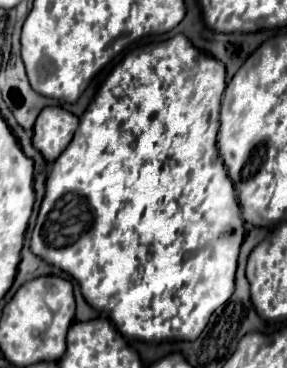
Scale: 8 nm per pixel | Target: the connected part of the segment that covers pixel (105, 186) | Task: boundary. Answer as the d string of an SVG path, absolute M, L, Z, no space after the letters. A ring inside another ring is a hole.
M174 36L162 44L158 44L152 52L144 56L128 54L106 78L96 98L86 108L80 126L74 134L70 146L60 154L60 158L52 164L50 176L46 180L46 196L40 206L40 214L36 220L36 228L32 232L30 250L40 256L44 262L64 270L72 278L80 282L82 296L86 302L104 312L118 332L126 338L138 338L146 342L162 342L162 340L196 340L206 328L210 316L218 306L222 306L234 292L234 274L236 260L240 254L240 244L244 240L246 228L242 220L242 212L236 202L234 184L226 174L224 162L218 156L216 134L218 134L218 114L220 114L220 98L226 88L226 68L214 60L212 56L202 54L192 46L186 36Z

